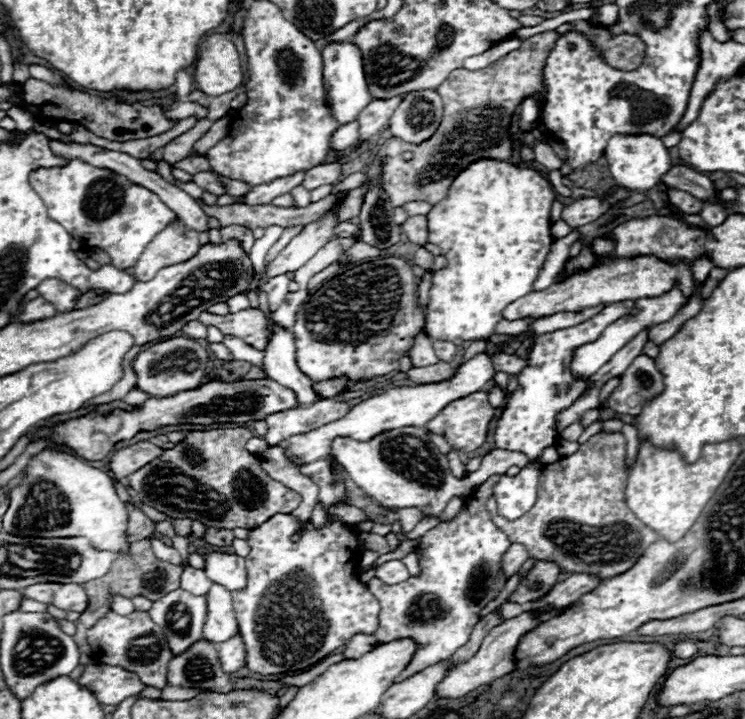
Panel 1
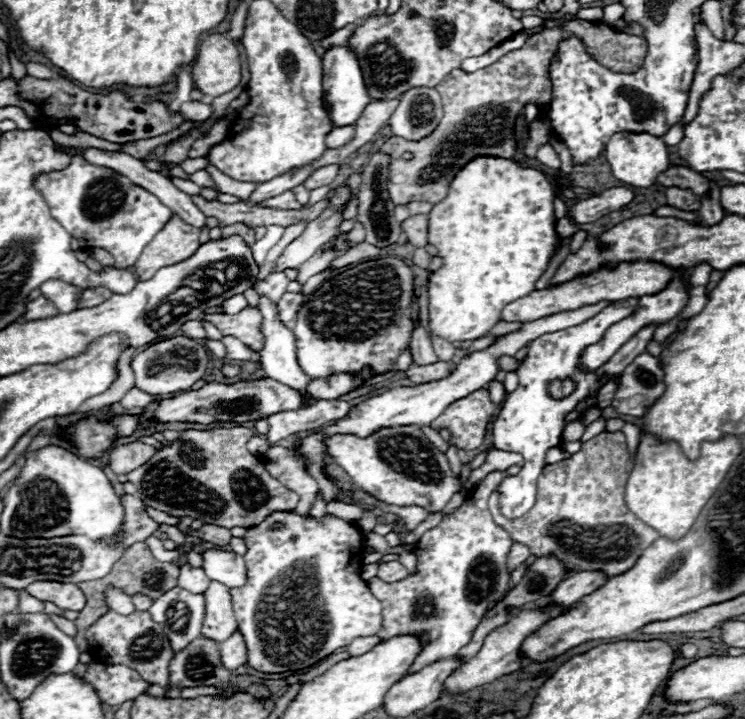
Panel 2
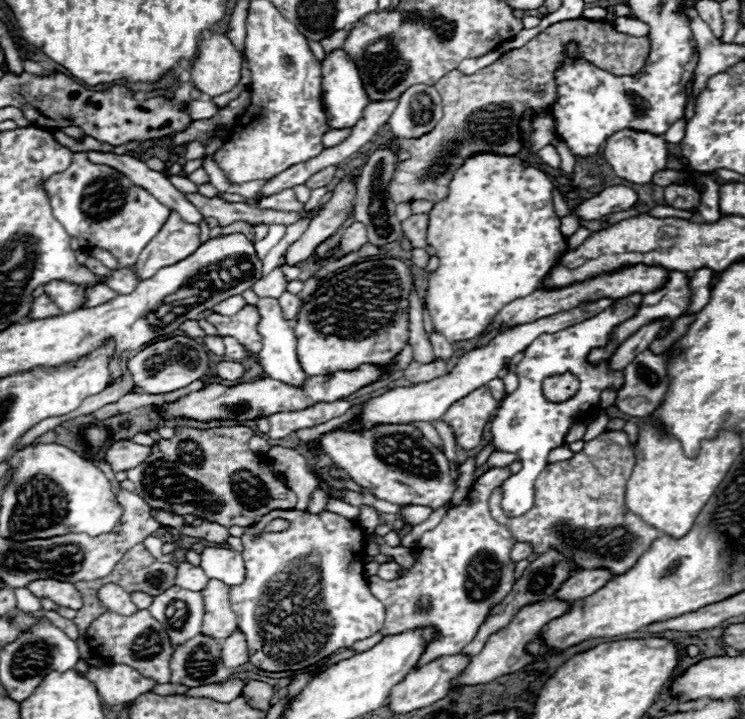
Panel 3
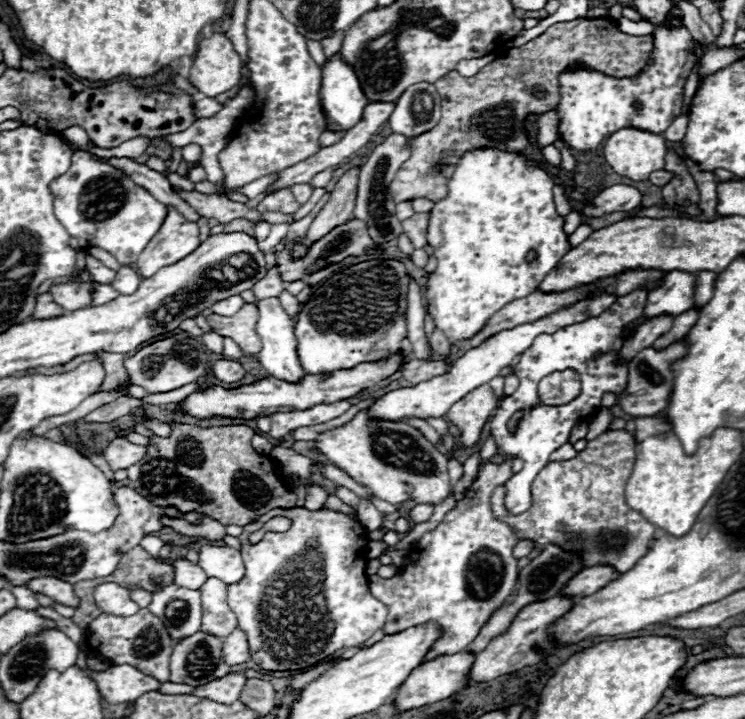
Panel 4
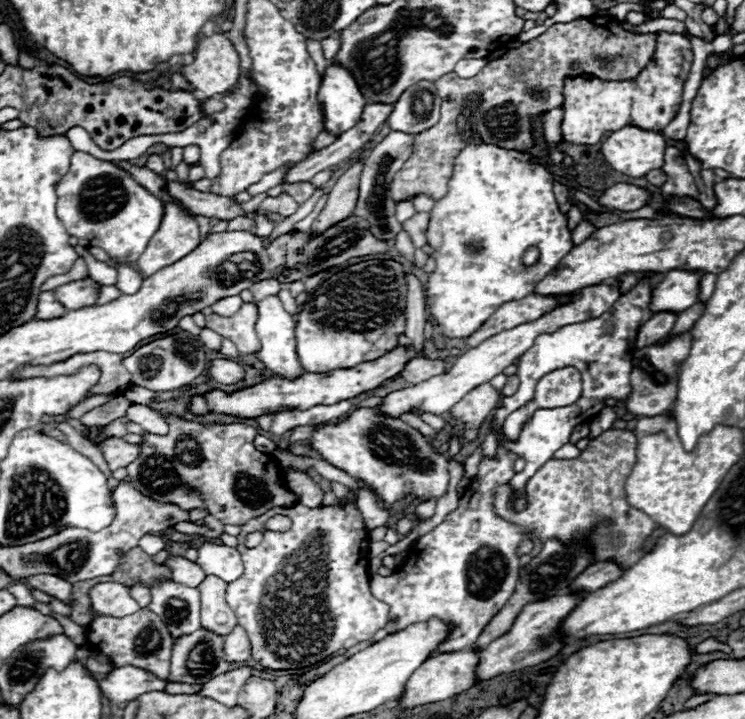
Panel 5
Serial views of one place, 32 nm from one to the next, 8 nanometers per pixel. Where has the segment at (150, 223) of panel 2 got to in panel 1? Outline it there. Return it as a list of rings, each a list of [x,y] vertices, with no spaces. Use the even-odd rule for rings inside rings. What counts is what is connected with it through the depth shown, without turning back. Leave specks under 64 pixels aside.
[[[70,160],[56,168],[32,170],[30,184],[44,200],[54,222],[64,226],[72,238],[82,240],[86,246],[108,252],[112,266],[120,270],[132,268],[140,260],[148,242],[176,220],[176,214],[158,194],[130,182],[126,176],[90,166],[82,160]]]

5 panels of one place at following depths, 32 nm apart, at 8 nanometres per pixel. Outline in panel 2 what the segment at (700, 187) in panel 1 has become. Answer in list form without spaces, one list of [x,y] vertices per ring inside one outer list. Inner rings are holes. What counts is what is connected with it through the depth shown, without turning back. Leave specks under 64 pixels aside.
[[[686,166],[668,168],[664,174],[660,174],[658,184],[666,186],[666,188],[668,186],[678,186],[678,188],[684,188],[684,190],[692,190],[698,198],[704,198],[710,192],[708,178],[704,178],[702,174],[698,174],[696,170],[686,168]]]

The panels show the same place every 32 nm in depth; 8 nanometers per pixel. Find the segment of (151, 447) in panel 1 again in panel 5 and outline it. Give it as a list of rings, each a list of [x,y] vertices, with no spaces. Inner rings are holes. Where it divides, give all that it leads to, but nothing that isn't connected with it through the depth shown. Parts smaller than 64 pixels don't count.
[[[110,438],[100,446],[110,470],[118,470],[118,468],[126,468],[128,464],[132,464],[138,456],[140,456],[140,446],[124,442],[122,438]]]

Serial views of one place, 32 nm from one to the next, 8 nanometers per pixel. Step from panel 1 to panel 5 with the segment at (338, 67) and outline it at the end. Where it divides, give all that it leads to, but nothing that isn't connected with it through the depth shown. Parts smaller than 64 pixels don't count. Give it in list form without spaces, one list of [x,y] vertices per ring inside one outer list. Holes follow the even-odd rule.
[[[330,64],[324,70],[318,98],[324,114],[324,128],[330,134],[342,134],[356,126],[366,106],[356,78],[340,64]]]

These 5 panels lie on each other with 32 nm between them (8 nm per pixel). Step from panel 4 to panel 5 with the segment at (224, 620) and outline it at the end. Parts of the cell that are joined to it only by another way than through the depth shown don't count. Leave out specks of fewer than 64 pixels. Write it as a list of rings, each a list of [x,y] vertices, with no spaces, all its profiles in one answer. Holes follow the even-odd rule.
[[[206,576],[206,580],[198,586],[202,598],[202,628],[226,636],[234,630],[236,614],[226,604],[226,582],[220,578]]]

